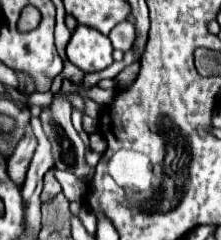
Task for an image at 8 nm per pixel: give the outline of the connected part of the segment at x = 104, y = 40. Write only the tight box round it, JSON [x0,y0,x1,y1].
[67,25,113,73]

